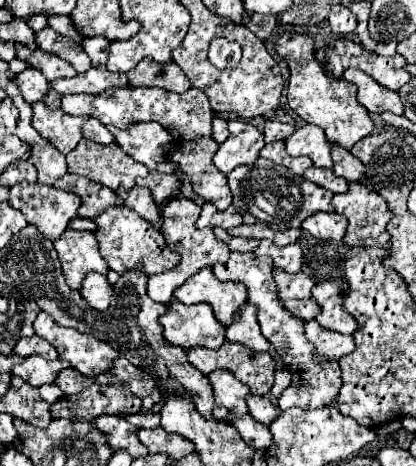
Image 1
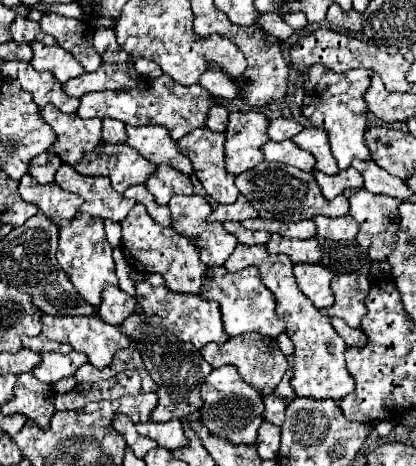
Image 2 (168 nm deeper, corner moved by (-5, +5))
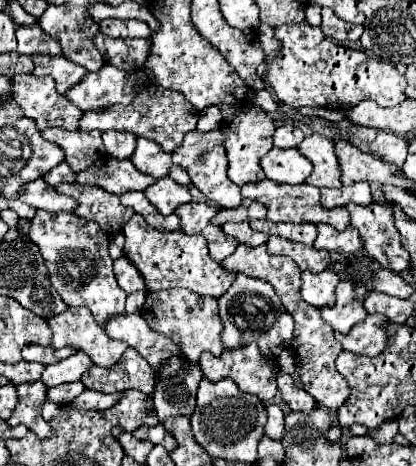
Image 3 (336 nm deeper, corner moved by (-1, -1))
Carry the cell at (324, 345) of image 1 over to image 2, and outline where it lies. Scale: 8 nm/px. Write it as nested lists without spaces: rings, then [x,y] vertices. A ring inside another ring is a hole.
[[[331,318],[331,324],[337,330],[337,334],[347,342],[347,346],[361,348],[361,346],[367,344],[367,336],[365,336],[365,332],[361,328],[357,328],[357,330],[355,328],[349,328],[343,320],[337,320],[337,318]]]

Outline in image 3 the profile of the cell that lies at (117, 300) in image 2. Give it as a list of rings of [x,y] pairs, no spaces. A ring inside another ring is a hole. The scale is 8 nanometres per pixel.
[[[113,314],[113,318],[105,322],[105,332],[109,338],[125,340],[151,364],[153,370],[157,370],[159,364],[169,356],[181,354],[179,348],[169,338],[165,338],[159,332],[153,332],[141,314],[125,314],[125,316]]]

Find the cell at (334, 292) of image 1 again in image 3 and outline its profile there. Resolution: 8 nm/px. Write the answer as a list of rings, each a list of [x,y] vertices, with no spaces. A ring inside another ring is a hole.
[[[339,282],[335,306],[321,308],[323,320],[331,324],[335,332],[347,334],[357,322],[363,322],[367,318],[367,312],[363,308],[363,302],[367,296],[369,296],[369,290],[365,286],[355,282]]]

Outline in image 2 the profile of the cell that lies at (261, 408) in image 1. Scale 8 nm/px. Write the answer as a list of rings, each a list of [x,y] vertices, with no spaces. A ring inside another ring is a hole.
[[[269,394],[269,396],[263,396],[263,404],[265,404],[265,420],[269,420],[275,426],[281,426],[285,420],[283,398],[279,398],[277,394]]]

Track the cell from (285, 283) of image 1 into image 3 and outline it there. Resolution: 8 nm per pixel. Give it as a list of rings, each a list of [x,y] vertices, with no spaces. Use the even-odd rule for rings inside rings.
[[[323,270],[319,274],[301,272],[301,298],[315,308],[333,306],[337,282],[339,276],[331,270]]]

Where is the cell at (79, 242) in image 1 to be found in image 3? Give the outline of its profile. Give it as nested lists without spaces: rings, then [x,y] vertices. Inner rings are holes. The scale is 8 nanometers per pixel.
[[[37,210],[31,220],[29,238],[41,248],[51,282],[69,306],[85,306],[91,310],[99,326],[105,324],[111,314],[125,314],[127,294],[119,288],[113,274],[113,260],[107,252],[109,236],[93,220],[83,220],[73,212],[51,214]]]

